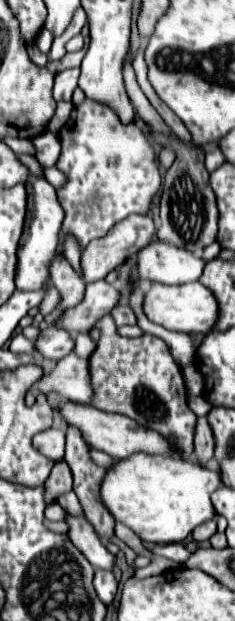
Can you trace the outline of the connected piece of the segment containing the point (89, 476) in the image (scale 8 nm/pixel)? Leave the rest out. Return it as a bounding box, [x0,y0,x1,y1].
[64,426,114,538]

